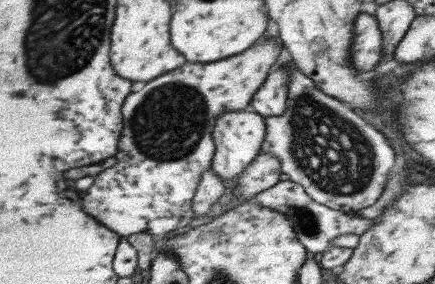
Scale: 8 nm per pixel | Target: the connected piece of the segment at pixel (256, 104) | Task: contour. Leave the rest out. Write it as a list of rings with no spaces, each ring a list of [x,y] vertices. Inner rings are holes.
[[[278,68],[268,74],[262,88],[258,88],[256,96],[248,108],[262,118],[282,116],[286,112],[286,94],[288,94],[288,76],[284,68]]]

